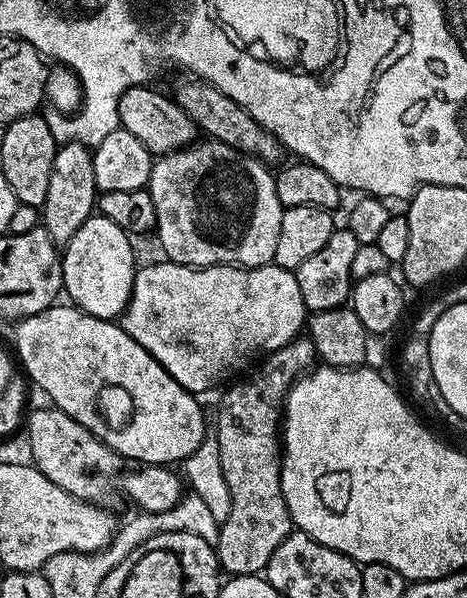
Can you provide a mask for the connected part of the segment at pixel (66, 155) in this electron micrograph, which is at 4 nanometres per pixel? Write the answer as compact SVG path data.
M78 141L58 144L55 163L51 163L51 179L47 186L47 199L40 206L39 217L47 235L51 235L58 247L63 247L83 227L89 217L94 216L99 190L95 183L93 149Z

